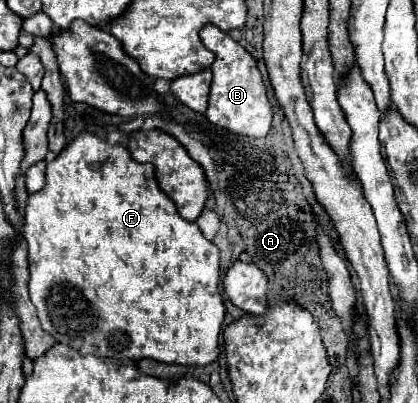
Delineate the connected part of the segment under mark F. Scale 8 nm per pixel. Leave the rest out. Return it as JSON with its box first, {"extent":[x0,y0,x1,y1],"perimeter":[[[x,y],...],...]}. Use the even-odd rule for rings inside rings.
{"extent":[23,133,225,367],"perimeter":[[[81,133],[77,139],[73,139],[61,153],[55,161],[47,163],[47,185],[43,191],[39,193],[33,193],[29,195],[27,199],[27,207],[25,207],[25,227],[23,227],[23,239],[27,241],[27,247],[29,247],[29,271],[31,271],[31,279],[29,279],[29,295],[31,295],[31,301],[35,303],[37,307],[37,313],[39,313],[39,319],[41,319],[41,327],[53,335],[59,343],[65,343],[69,345],[71,349],[79,351],[81,355],[97,355],[97,357],[109,357],[109,359],[131,359],[131,361],[139,361],[139,359],[153,359],[153,361],[159,361],[159,363],[177,363],[177,365],[189,365],[189,367],[207,367],[211,363],[217,361],[219,357],[219,333],[221,333],[221,325],[223,325],[223,319],[225,319],[225,305],[223,305],[223,297],[221,297],[221,289],[219,289],[219,283],[221,283],[221,275],[219,275],[219,249],[203,237],[201,229],[197,227],[197,223],[189,223],[185,221],[179,213],[177,213],[177,207],[171,203],[171,199],[167,199],[167,195],[163,195],[163,191],[159,191],[159,185],[155,183],[155,169],[149,165],[149,163],[137,163],[131,153],[121,147],[121,145],[115,145],[111,147],[109,143],[101,141],[97,135],[91,135],[91,133]]]}

